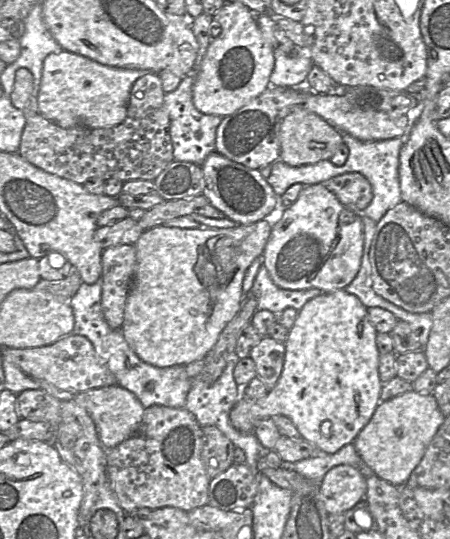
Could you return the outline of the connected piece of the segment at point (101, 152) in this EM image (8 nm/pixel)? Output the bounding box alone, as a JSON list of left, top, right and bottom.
[18,72,174,184]

